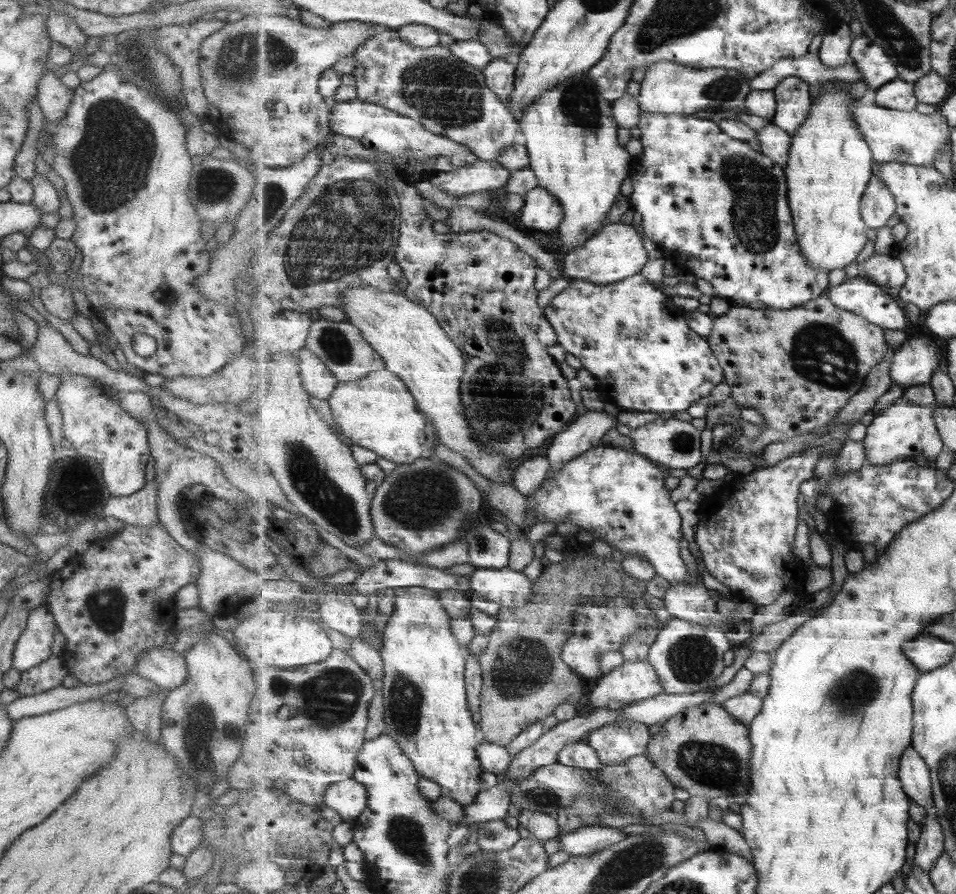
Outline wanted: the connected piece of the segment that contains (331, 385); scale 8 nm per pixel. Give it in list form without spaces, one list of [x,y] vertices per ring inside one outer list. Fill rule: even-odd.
[[[306,346],[299,351],[298,361],[305,391],[317,398],[329,400],[340,382],[336,374]]]

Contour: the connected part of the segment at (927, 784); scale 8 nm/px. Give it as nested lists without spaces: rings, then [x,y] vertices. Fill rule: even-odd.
[[[910,746],[902,758],[900,779],[912,802],[926,809],[935,804],[929,765],[914,746]]]

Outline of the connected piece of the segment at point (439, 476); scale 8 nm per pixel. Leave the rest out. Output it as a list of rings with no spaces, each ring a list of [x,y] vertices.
[[[431,455],[399,465],[397,470],[386,474],[373,494],[372,517],[376,534],[398,548],[402,552],[400,558],[420,558],[426,552],[439,550],[462,538],[459,534],[463,526],[475,520],[485,506],[482,492],[467,474],[429,458]]]

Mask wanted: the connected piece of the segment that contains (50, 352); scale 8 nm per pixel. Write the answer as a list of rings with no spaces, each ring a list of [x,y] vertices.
[[[38,327],[36,341],[29,350],[31,356],[37,361],[41,371],[47,372],[49,375],[58,375],[61,371],[71,371],[71,374],[81,374],[93,379],[97,379],[101,383],[105,383],[113,387],[115,391],[122,392],[147,392],[148,387],[143,380],[135,377],[125,371],[114,371],[109,369],[105,363],[99,359],[92,357],[90,354],[81,355],[71,349],[71,345],[61,336],[59,331],[51,327]]]

